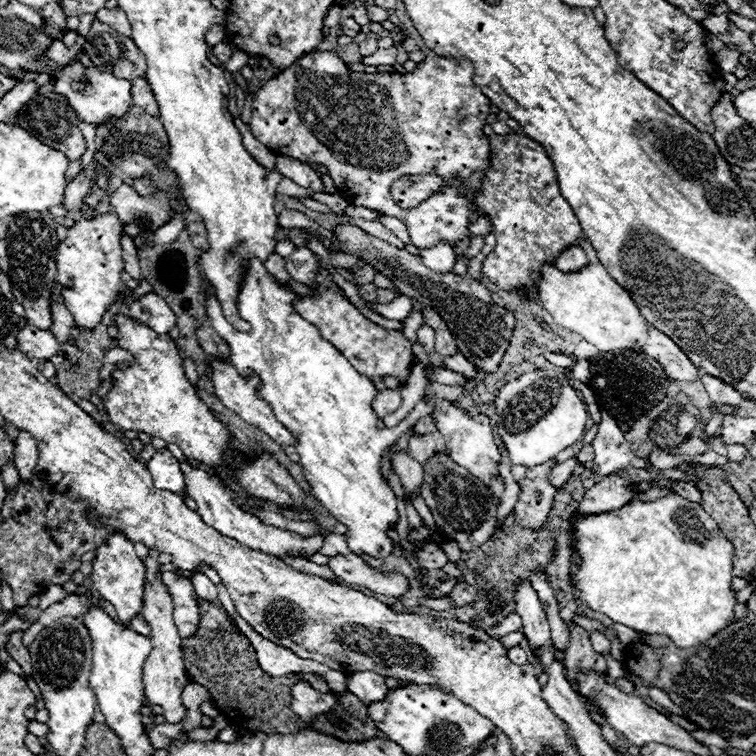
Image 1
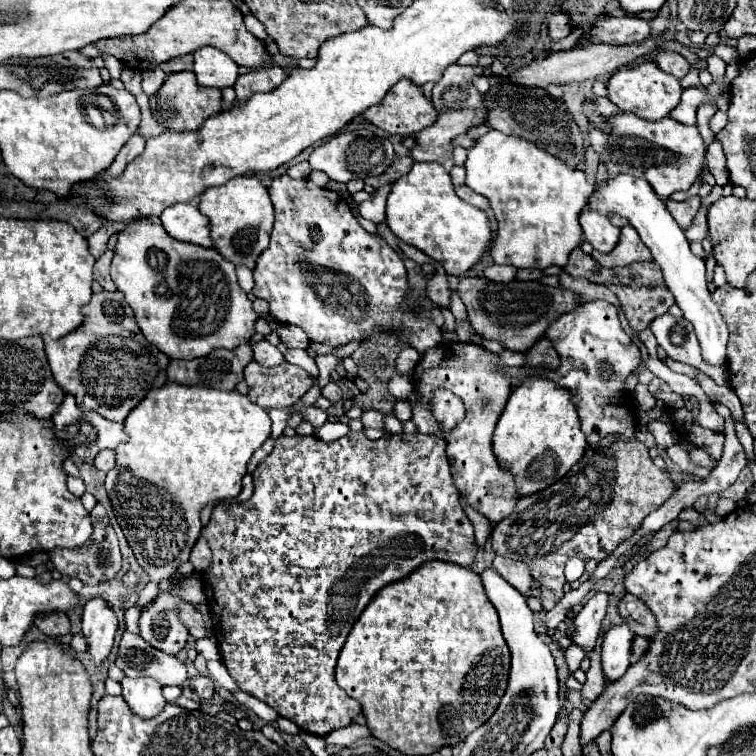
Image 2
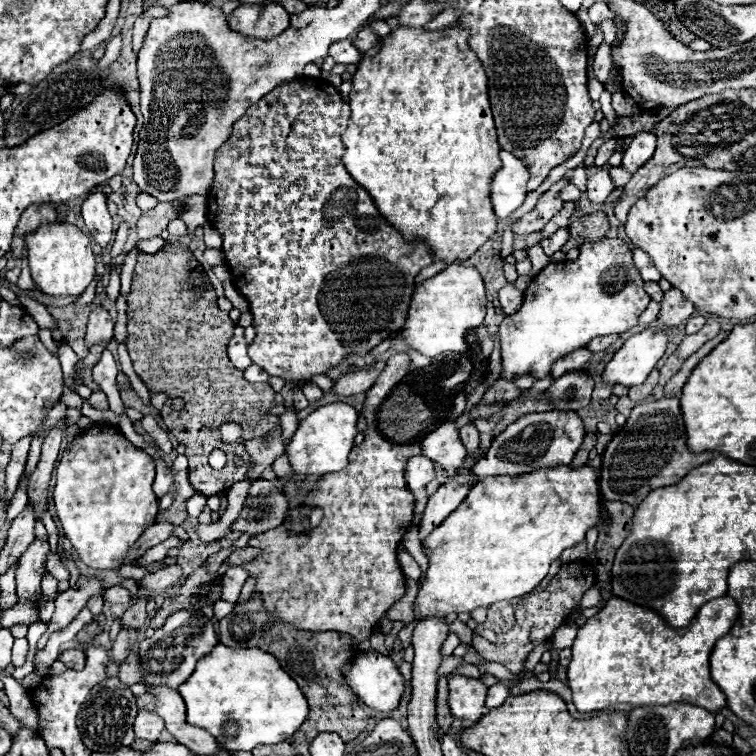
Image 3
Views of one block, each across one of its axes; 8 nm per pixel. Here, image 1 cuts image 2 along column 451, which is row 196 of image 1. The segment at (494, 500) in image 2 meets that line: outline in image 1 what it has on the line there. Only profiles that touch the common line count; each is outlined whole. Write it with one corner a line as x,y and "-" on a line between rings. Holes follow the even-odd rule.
312,52
308,56
302,56
294,62
294,66
286,68
284,72
280,72
276,78
270,78
262,88
258,88
254,92
254,100
252,100
252,122
250,122
250,130
252,134
264,144
268,146
272,152
276,152
276,156
290,156
296,158
304,164
322,164
326,166
328,174
332,176
340,196
354,206
364,206
364,208
372,208
378,210
380,214
388,214
388,216
396,216
400,218
408,232
410,232
410,240
416,248
430,248
434,246
438,240
448,240
452,246
458,240
464,240
468,236
468,226
470,226
470,216
474,214
474,206
468,204
466,194
458,188
460,184
464,184
466,188
470,188
470,194
474,194
476,190
482,188
480,178
484,176
484,172
490,166
490,144
488,144
488,136
484,134
484,126
486,126
486,116
490,114
490,100
482,94
482,90
478,90
472,82
472,74
474,68
470,66
470,62
466,60
454,60
454,58
438,58
438,56
428,56
424,62
420,62
414,72
406,72
406,74
398,74
398,72
376,72
376,74
366,74
366,72
350,72
346,62
336,54
336,52
-
404,174
438,174
446,180
454,180
454,186
448,186
444,192
432,194
428,200
424,200
422,204
418,204
416,208
410,210
402,210
400,206
396,206
396,202
390,196
390,184
392,180
396,180
398,176

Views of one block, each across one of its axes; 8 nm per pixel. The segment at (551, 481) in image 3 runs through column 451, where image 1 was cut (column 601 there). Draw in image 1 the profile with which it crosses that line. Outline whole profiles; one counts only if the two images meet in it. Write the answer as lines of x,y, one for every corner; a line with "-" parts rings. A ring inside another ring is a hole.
670,494
656,502
628,502
612,514
572,518
572,526
576,548
582,556
582,566
576,576
578,590
574,596
584,600
592,610
608,616
612,622
624,624
636,632
668,636
680,650
702,646
706,640
734,622
734,546
700,504
678,494

